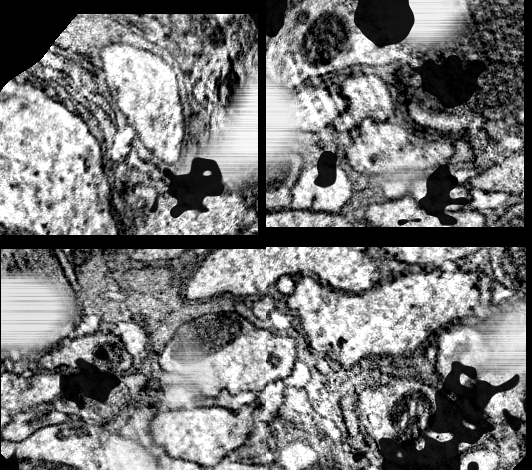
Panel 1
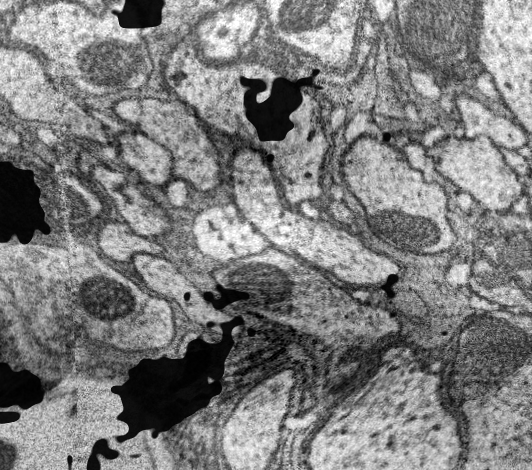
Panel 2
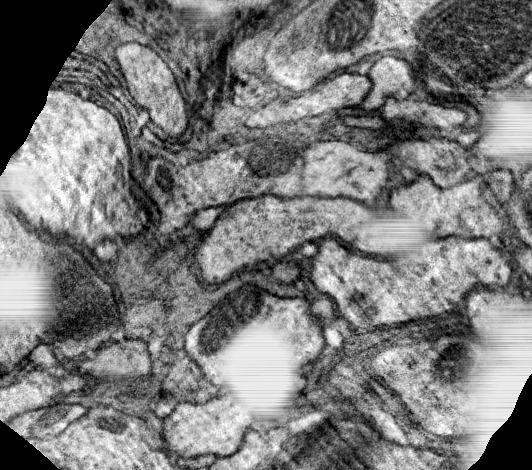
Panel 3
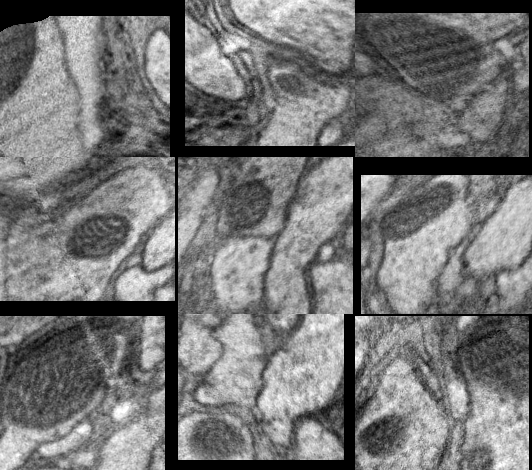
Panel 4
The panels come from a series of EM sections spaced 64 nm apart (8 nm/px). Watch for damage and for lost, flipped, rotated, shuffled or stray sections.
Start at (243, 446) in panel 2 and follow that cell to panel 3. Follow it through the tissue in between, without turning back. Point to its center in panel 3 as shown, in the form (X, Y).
(151, 85)

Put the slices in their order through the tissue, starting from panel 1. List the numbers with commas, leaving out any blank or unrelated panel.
1, 2, 4, 3

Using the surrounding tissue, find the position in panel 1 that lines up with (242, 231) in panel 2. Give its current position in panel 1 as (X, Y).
(315, 203)

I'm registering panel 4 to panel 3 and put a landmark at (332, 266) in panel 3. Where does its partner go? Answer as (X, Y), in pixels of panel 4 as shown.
(333, 277)

